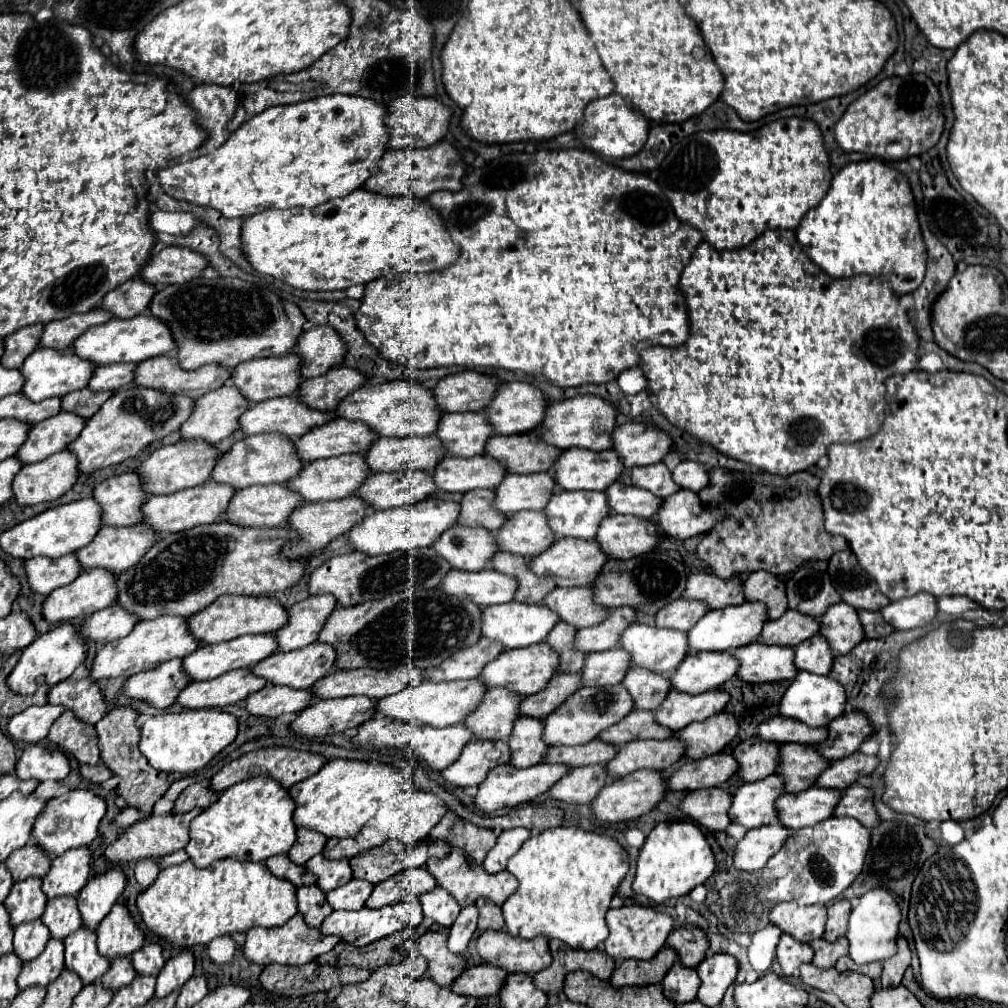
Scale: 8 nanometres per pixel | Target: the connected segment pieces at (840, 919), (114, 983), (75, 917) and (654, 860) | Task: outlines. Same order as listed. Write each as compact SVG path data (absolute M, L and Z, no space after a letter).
M835 901L829 905L827 909L829 917L827 917L827 925L825 925L825 941L835 941L837 937L847 933L847 921L849 921L849 913L851 913L851 905L849 901Z
M121 959L121 961L113 961L109 967L109 973L105 973L105 977L101 979L101 985L109 991L119 991L121 987L127 987L133 979L137 977L133 965L129 959Z
M57 897L57 901L47 901L41 921L53 939L65 939L75 933L81 927L81 915L77 913L75 897Z
M691 821L659 823L653 827L645 845L641 847L637 873L633 879L633 891L649 897L655 903L683 897L697 885L705 883L715 871L715 855L697 825Z

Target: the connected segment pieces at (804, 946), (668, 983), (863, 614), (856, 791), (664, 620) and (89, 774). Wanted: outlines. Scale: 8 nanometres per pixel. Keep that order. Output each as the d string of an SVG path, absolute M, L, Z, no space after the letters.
M781 935L781 941L777 945L777 961L785 977L791 977L801 963L811 963L811 959L813 959L813 949L809 943L793 941L793 937Z
M675 963L661 983L665 997L677 1005L695 1001L699 985L701 985L701 979L697 977L697 971L687 969L681 963Z
M861 609L857 613L859 613L859 621L863 625L863 631L865 631L865 639L881 639L893 631L891 625L885 625L885 621L881 621L881 615L877 611Z
M857 783L849 785L843 791L843 797L839 799L839 803L835 805L833 817L841 817L841 815L849 815L865 827L879 825L879 817L873 809L873 793L867 787L861 787Z
M681 597L671 605L665 605L665 609L661 609L655 615L655 627L689 631L695 625L695 621L703 617L705 611L709 611L705 609L705 605L697 605L697 601L685 601Z
M99 763L99 765L95 765L95 767L89 767L89 765L81 765L79 767L79 773L81 773L81 777L83 779L87 779L87 781L91 781L91 783L103 783L105 779L109 779L113 773L103 765L103 763Z

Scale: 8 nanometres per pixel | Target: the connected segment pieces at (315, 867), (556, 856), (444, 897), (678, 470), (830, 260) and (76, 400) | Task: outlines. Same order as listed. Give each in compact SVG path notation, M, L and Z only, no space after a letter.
M315 855L305 863L305 867L317 877L317 887L323 893L329 893L331 889L337 889L351 881L351 869L349 861L329 861L321 855Z
M555 827L555 829L549 829L549 831L543 831L543 833L539 833L539 835L531 835L525 843L523 843L523 847L509 859L509 863L507 863L507 871L511 873L511 875L515 875L515 879L519 881L519 887L517 887L517 891L501 905L501 909L503 909L503 917L505 917L505 931L509 933L509 935L513 935L513 937L521 937L521 939L535 939L535 937L547 937L547 939L559 939L559 941L563 941L563 943L567 943L571 949L595 949L599 943L603 943L605 939L607 939L607 923L605 923L605 903L607 903L607 909L609 909L609 903L611 903L611 897L615 895L615 891L617 891L617 887L619 887L619 883L621 883L621 879L625 877L625 873L627 873L627 869L629 869L629 859L627 859L627 853L625 853L625 849L613 839L613 837L607 837L607 835L595 835L595 833L587 833L587 831L583 831L583 829L579 829L579 827Z
M435 887L429 893L423 893L419 899L423 905L423 915L433 919L433 923L437 923L443 929L451 927L461 911L457 901L453 901L453 897L449 897L449 893L443 893L441 887Z
M681 461L675 469L673 469L673 481L687 491L701 491L709 479L707 479L707 471L701 469L699 463L693 461Z
M877 159L845 165L831 181L825 199L799 223L797 241L829 277L871 275L889 283L895 295L913 293L925 277L925 243L909 181Z
M79 389L73 393L67 393L65 397L61 397L61 411L67 413L75 413L83 419L91 417L93 413L97 413L97 409L111 397L113 393L89 393L89 389Z

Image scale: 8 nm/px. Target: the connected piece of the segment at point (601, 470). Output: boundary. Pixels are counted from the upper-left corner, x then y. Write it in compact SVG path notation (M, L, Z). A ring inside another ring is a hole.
M567 449L551 465L555 485L565 491L605 491L621 471L621 463L611 449L597 453L589 453L587 449Z

